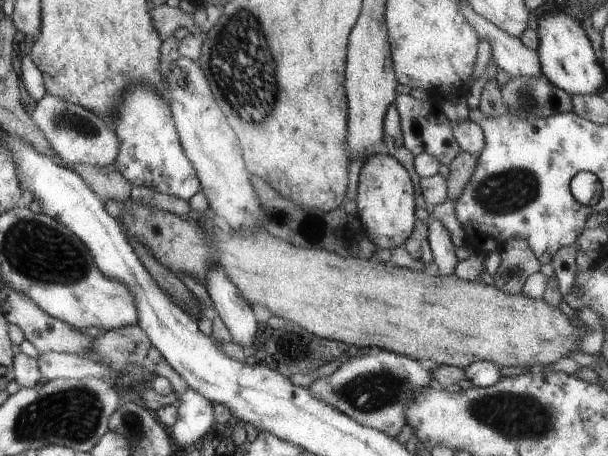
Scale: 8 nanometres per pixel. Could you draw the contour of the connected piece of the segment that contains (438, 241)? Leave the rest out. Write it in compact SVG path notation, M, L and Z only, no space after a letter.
M428 216L428 244L433 256L433 267L439 274L453 274L454 266L459 261L456 258L455 246L450 241L448 230L434 220L432 216Z

